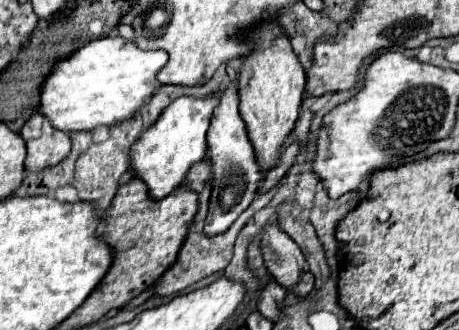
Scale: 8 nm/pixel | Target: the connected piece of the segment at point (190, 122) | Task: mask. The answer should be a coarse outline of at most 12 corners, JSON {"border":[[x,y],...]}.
{"border":[[218,93],[180,97],[132,143],[152,201],[206,157]]}

